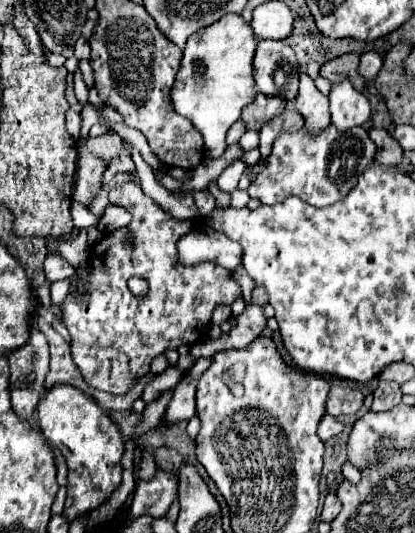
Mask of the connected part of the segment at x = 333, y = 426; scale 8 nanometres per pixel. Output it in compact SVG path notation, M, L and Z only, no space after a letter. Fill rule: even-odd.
M326 414L326 418L322 418L320 422L320 430L322 430L322 438L332 438L344 430L344 424L338 422L334 416Z

